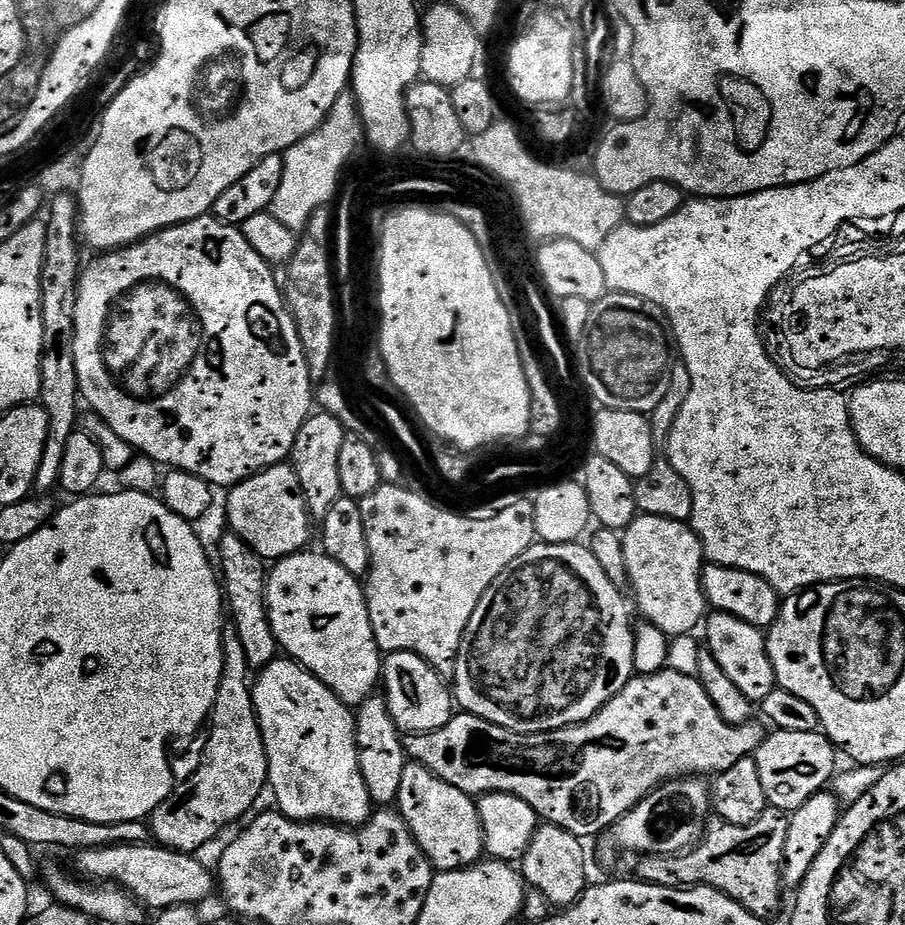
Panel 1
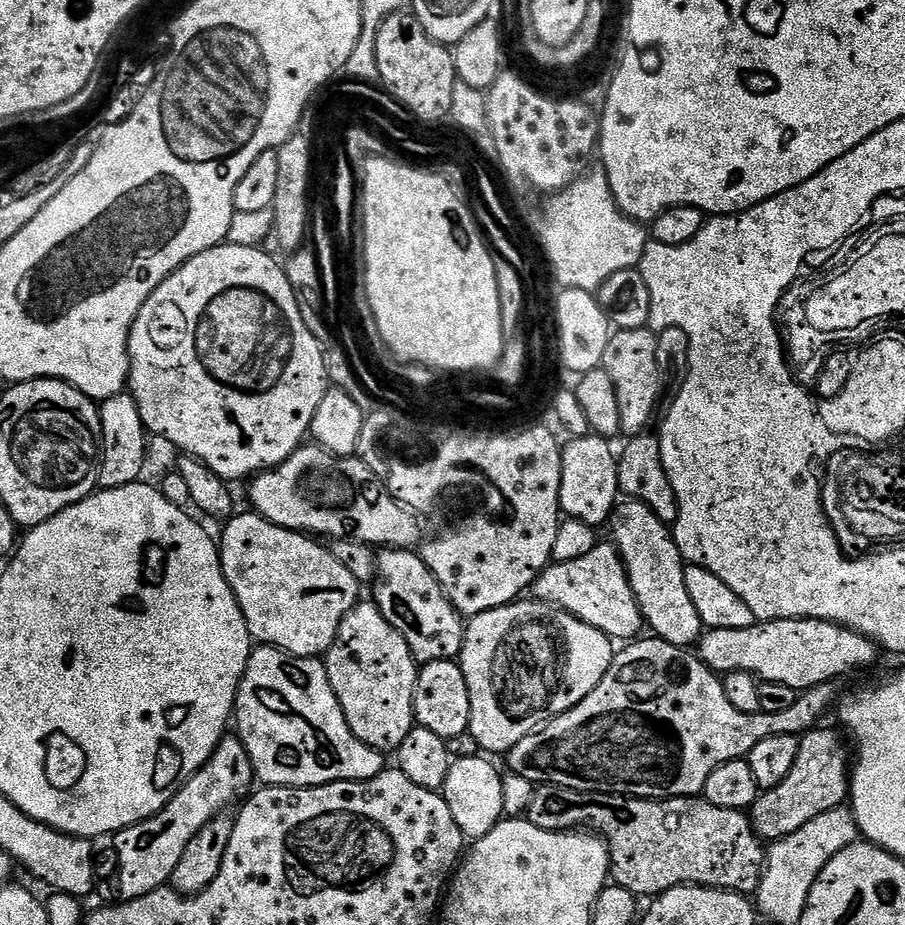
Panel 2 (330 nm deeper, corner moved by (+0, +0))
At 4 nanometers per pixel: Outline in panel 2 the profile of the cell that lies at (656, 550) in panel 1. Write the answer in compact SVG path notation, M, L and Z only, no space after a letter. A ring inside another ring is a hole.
M612 542L597 543L596 548L582 558L549 564L536 579L534 596L535 599L544 600L574 614L582 622L586 622L586 626L602 630L602 634L606 634L614 642L635 641L643 633L640 631L645 631L646 628L636 595L628 581L628 569L620 557L620 549Z

